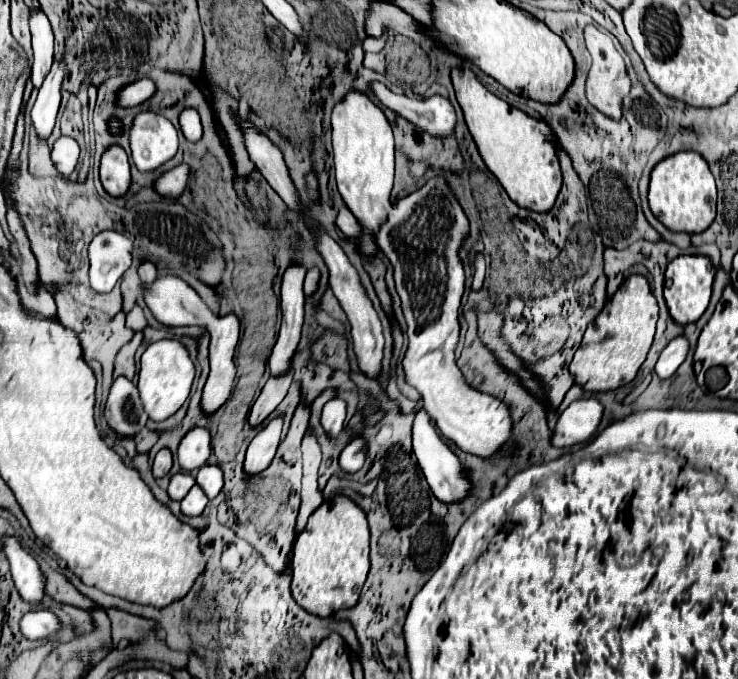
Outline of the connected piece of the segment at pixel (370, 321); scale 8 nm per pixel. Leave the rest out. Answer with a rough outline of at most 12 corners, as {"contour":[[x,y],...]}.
{"contour":[[327,235],[317,251],[351,323],[359,369],[377,377],[381,321],[357,269]]}

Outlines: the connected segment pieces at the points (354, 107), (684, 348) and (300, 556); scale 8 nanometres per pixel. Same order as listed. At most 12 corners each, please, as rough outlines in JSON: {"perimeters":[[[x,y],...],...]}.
{"perimeters":[[[361,91],[333,107],[337,187],[367,231],[385,223],[393,131]],[[673,339],[659,355],[655,373],[669,379],[685,361],[689,343]],[[345,495],[295,539],[291,595],[329,617],[369,571],[365,513]]]}

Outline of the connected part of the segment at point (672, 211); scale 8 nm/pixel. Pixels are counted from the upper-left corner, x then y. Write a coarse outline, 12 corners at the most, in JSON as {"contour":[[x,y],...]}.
{"contour":[[695,151],[651,173],[649,207],[671,231],[701,233],[717,187]]}

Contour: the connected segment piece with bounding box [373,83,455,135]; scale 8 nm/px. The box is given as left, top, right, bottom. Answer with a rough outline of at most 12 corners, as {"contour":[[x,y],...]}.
{"contour":[[373,83],[383,107],[393,109],[431,135],[449,135],[455,109],[443,95],[421,105]]}

